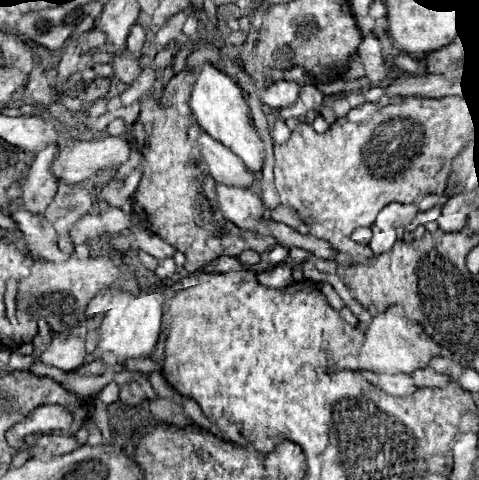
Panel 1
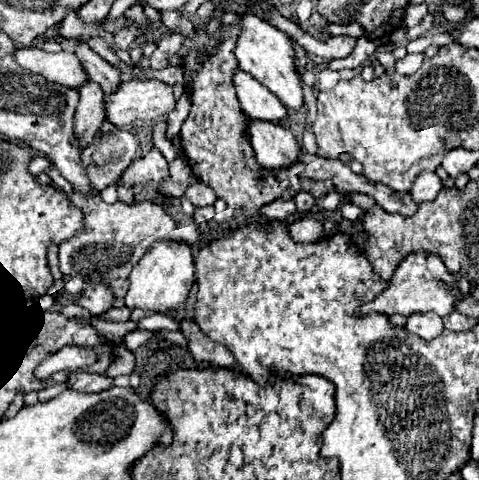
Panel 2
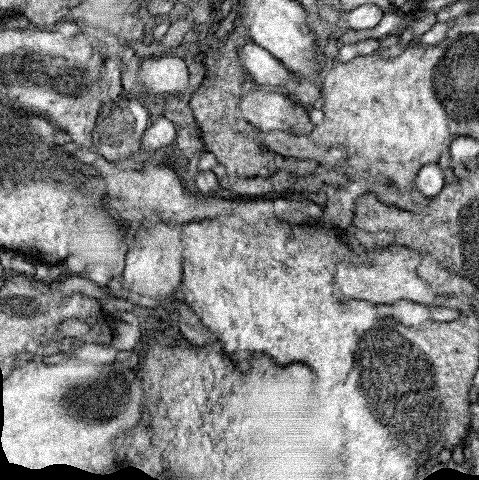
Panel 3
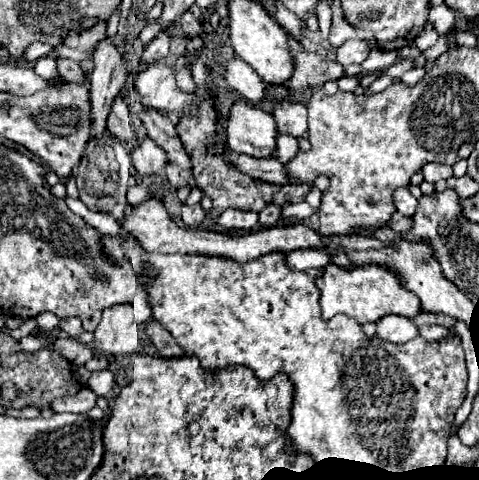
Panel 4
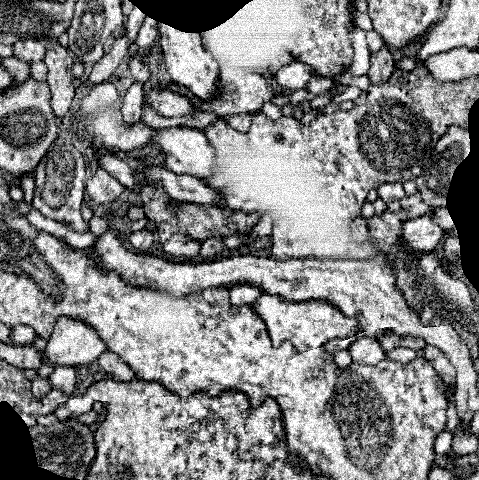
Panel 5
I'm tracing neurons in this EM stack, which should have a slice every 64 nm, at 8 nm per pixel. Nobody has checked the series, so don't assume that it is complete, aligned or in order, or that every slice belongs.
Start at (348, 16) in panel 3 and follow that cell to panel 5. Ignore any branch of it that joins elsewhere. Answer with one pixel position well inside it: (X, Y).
(296, 77)

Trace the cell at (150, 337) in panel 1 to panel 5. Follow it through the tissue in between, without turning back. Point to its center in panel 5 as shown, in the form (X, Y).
(72, 342)

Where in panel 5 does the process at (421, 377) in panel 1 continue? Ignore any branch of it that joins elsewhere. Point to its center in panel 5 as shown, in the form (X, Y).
(399, 355)

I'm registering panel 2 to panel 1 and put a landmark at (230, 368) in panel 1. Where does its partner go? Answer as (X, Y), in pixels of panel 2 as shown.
(263, 316)

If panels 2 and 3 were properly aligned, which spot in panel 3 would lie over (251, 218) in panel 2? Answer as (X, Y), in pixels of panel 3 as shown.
(235, 193)

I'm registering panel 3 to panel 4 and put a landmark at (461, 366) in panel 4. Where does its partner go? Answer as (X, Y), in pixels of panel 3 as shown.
(470, 342)

